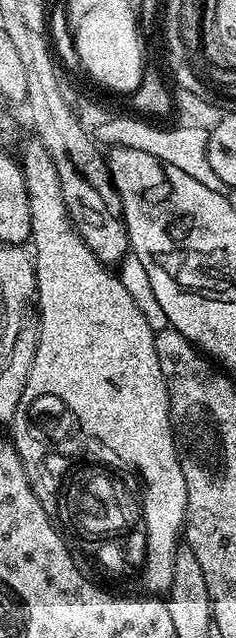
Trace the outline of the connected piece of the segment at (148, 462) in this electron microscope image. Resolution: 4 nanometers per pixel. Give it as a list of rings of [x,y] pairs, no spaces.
[[[38,139],[25,142],[21,164],[29,195],[29,215],[31,216],[29,241],[30,244],[35,244],[33,260],[35,263],[37,302],[39,301],[39,318],[37,318],[39,342],[37,343],[37,355],[33,359],[33,371],[29,371],[31,389],[25,389],[25,395],[21,395],[21,401],[31,401],[31,397],[39,397],[39,393],[43,393],[43,389],[51,389],[51,393],[55,393],[55,397],[63,397],[63,401],[67,401],[67,405],[71,405],[71,409],[75,409],[75,417],[79,417],[79,425],[83,425],[83,433],[79,433],[79,441],[71,441],[71,445],[61,443],[57,446],[63,455],[63,466],[67,465],[67,468],[63,468],[63,473],[59,473],[59,477],[63,477],[63,483],[56,485],[56,492],[50,494],[49,497],[51,522],[59,530],[63,542],[67,544],[73,563],[86,577],[128,585],[131,588],[128,590],[139,595],[163,595],[168,592],[173,583],[174,557],[181,548],[181,534],[184,532],[187,519],[187,492],[185,491],[181,453],[177,448],[177,438],[171,424],[171,408],[169,407],[165,375],[161,375],[161,363],[157,363],[156,332],[150,329],[141,309],[137,307],[137,303],[126,291],[119,276],[102,261],[99,261],[97,255],[93,255],[93,251],[85,243],[85,239],[81,239],[81,235],[75,229],[71,217],[67,214],[65,199],[61,195],[61,179],[57,175],[57,167],[53,163],[45,143]]]

